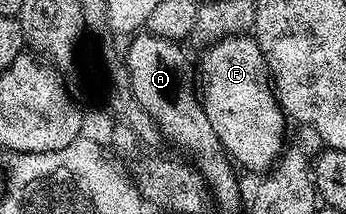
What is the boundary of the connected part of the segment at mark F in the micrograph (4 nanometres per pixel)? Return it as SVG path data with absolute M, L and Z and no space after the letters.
M250 33L234 34L228 38L219 38L204 50L207 51L204 52L199 66L197 62L197 86L201 91L205 116L209 116L213 132L217 132L217 140L240 167L243 165L247 170L260 170L260 172L270 170L275 164L275 159L285 149L285 141L283 142L285 115L278 98L273 93L267 61L263 58L259 43Z

